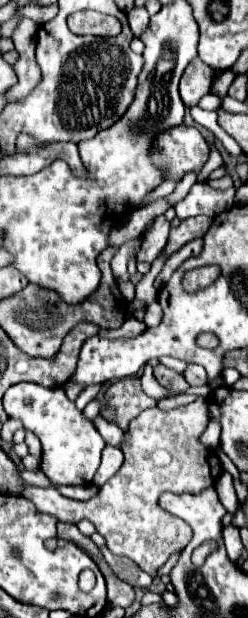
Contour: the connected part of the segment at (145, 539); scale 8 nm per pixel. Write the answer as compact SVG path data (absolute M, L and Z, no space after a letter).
M193 404L169 412L149 408L131 422L129 430L125 432L125 442L121 446L125 462L117 470L117 474L103 484L95 498L79 502L61 496L51 486L39 488L29 484L21 488L21 496L31 500L39 512L53 514L61 522L77 524L83 519L89 520L107 540L107 546L115 556L125 556L149 576L157 576L157 570L167 562L167 558L173 552L185 548L193 534L187 522L171 516L159 506L159 496L163 492L203 492L221 474L221 464L215 452L199 442L199 436L205 432L207 422L209 418L195 418Z

